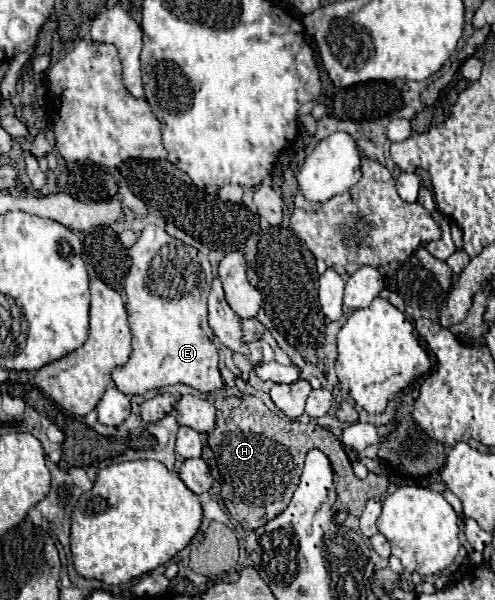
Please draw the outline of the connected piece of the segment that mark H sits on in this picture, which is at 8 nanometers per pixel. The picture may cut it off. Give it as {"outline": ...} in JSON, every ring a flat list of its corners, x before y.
{"outline":[[255,396,217,400,215,408,217,420,213,432,207,434,207,442,221,472,221,496,225,506,243,528,257,530,287,508,293,492,297,490,305,456,313,448,329,456,335,476,333,484,337,490,333,506,335,514,345,510,359,518,369,498,383,496,387,492,387,476,369,472,365,480,357,480,341,442,319,424,301,424,297,420,277,416]]}

